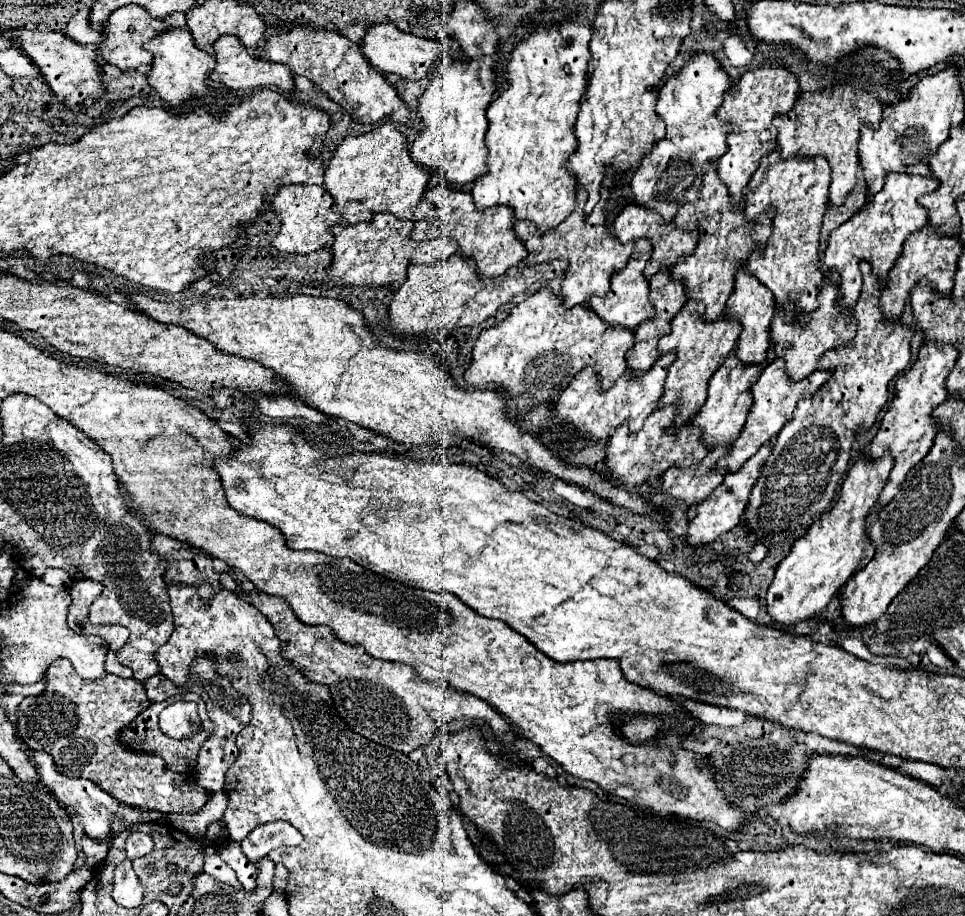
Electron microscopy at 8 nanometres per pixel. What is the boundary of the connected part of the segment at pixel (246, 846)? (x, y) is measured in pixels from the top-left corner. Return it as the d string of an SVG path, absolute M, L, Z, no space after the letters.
M272 822L272 824L264 824L264 826L258 826L256 830L252 830L240 842L240 846L242 846L242 852L246 854L246 858L252 864L256 864L258 860L266 858L272 848L294 846L300 842L302 842L302 836L294 826L290 826L288 822Z

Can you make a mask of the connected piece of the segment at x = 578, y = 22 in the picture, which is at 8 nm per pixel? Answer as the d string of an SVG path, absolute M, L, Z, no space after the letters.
M584 16L552 28L538 28L530 38L520 42L508 64L510 88L504 90L488 108L488 174L478 176L472 188L474 204L478 210L492 206L510 206L516 220L530 220L546 234L556 228L576 204L576 180L566 170L568 156L576 150L574 122L578 114L578 100L586 90L586 66L590 60L588 42L592 30Z

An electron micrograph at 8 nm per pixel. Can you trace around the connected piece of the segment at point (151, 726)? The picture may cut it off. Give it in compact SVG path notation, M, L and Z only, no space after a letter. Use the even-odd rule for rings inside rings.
M186 692L186 694L178 694L178 696L172 696L172 698L168 698L168 700L164 700L164 702L158 702L158 704L152 704L148 710L144 710L142 714L138 714L138 718L122 732L122 736L120 736L120 740L128 746L128 748L134 748L134 750L142 750L142 752L148 752L148 754L156 754L156 756L162 756L164 760L166 760L166 766L172 770L172 772L192 772L194 770L194 766L196 766L196 758L198 758L198 752L200 752L200 746L202 746L202 742L212 734L212 722L210 722L210 718L208 718L208 714L206 714L206 704L204 704L204 700L200 698L200 696L196 696L196 694L192 694L192 692ZM176 700L184 700L184 702L190 702L190 700L194 700L196 704L198 704L198 716L200 716L200 728L198 728L198 732L192 736L192 738L184 738L184 740L174 740L174 738L170 738L170 736L166 736L166 734L162 734L162 730L160 730L160 726L158 726L158 714L166 708L166 706L170 706L172 702L176 702Z

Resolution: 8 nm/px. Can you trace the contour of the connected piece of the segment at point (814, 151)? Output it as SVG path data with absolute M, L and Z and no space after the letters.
M848 86L840 90L824 90L814 94L800 94L794 108L788 114L778 114L774 126L778 130L778 150L784 158L790 156L826 156L832 168L830 206L842 206L856 186L858 138L862 126L876 128L882 120L882 106L870 90L852 90Z

